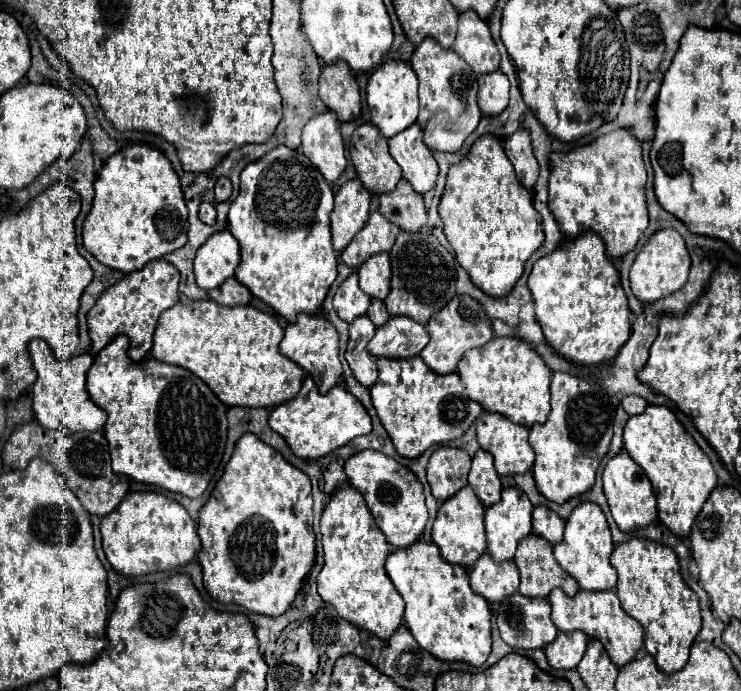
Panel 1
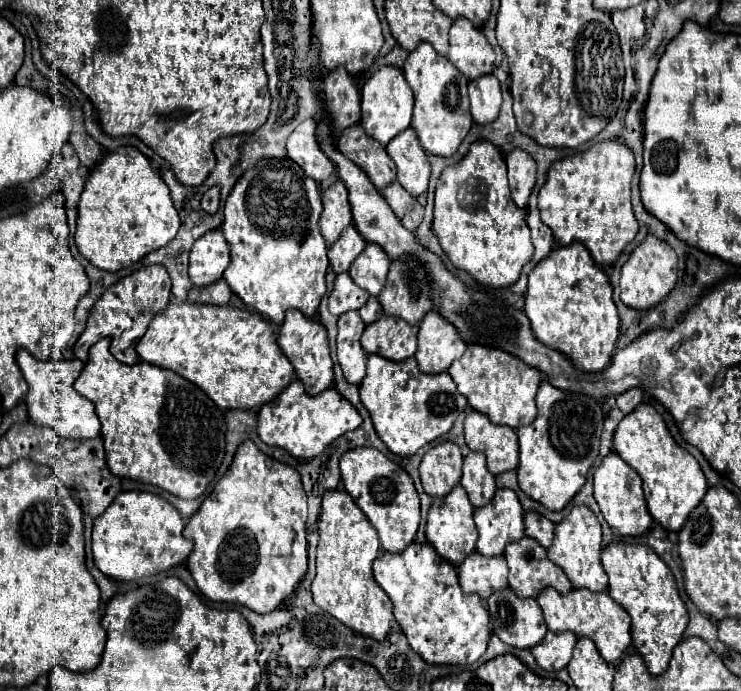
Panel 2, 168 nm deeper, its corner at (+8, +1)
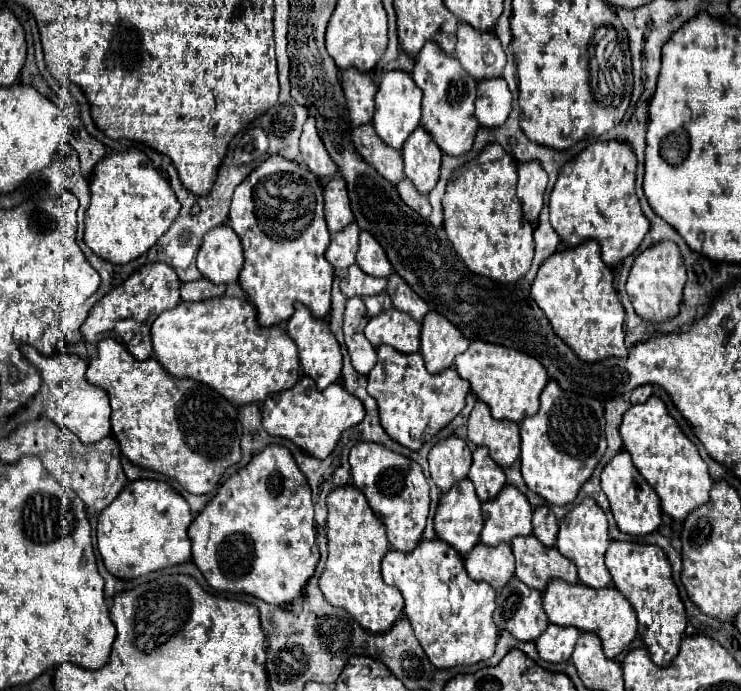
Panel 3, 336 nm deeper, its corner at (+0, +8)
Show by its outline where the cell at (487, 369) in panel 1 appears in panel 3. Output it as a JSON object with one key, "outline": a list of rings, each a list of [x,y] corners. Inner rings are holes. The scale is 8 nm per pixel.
{"outline":[[[473,340],[469,348],[455,358],[455,368],[461,378],[469,380],[473,394],[491,408],[493,418],[517,424],[539,410],[539,394],[549,382],[543,364],[533,356],[483,340]]]}

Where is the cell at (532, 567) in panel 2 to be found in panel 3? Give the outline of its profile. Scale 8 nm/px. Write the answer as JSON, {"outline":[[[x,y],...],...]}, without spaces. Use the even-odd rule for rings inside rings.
{"outline":[[[533,534],[513,538],[511,548],[517,560],[515,576],[529,588],[543,592],[553,578],[561,578],[569,584],[579,582],[575,564],[555,546],[543,546]]]}

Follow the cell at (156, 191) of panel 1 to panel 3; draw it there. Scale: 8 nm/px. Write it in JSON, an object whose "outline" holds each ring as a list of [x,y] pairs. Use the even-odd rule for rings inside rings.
{"outline":[[[137,148],[105,156],[91,178],[91,204],[85,216],[85,244],[103,260],[127,264],[145,254],[173,224],[179,202],[167,180]]]}

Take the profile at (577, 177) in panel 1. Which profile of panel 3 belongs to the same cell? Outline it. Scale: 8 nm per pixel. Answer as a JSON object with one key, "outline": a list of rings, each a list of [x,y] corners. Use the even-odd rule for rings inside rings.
{"outline":[[[617,140],[589,144],[577,158],[567,162],[549,196],[551,226],[559,234],[559,238],[569,246],[579,246],[585,240],[597,240],[601,244],[601,258],[609,266],[621,264],[627,256],[631,256],[639,248],[641,240],[649,230],[649,220],[641,212],[639,198],[635,194],[635,170],[637,170],[637,158],[633,148]]]}

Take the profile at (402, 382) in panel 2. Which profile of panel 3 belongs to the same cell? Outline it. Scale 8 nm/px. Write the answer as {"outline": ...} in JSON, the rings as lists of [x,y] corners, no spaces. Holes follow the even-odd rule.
{"outline":[[[391,346],[377,348],[377,364],[367,374],[367,380],[367,392],[377,400],[383,430],[409,450],[419,450],[429,438],[443,430],[465,408],[465,396],[469,392],[467,380],[463,380],[455,368],[429,374],[417,352],[403,354]]]}

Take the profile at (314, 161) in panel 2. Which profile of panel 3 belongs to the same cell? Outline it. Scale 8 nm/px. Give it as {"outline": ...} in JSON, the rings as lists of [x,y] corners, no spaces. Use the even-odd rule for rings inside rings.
{"outline":[[[309,116],[307,122],[303,124],[303,132],[301,132],[301,142],[299,142],[299,150],[303,156],[305,166],[319,178],[323,176],[335,176],[337,174],[337,166],[331,160],[331,156],[327,154],[317,128],[315,128],[315,118]]]}

